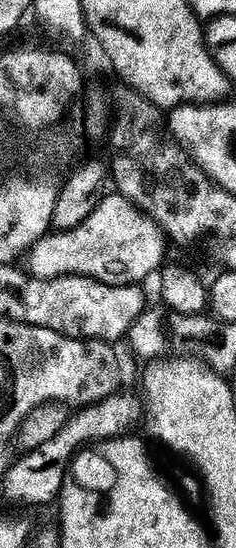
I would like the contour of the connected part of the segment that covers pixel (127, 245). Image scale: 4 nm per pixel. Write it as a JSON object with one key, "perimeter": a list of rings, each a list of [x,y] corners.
{"perimeter":[[[110,192],[110,194],[106,193],[104,197],[102,197],[101,202],[95,208],[93,215],[89,217],[88,220],[83,224],[76,226],[74,230],[53,232],[48,236],[41,238],[40,241],[38,241],[36,245],[31,247],[30,250],[26,253],[25,260],[27,260],[27,264],[25,264],[25,268],[26,271],[33,275],[34,278],[41,278],[45,281],[48,281],[50,278],[71,278],[74,276],[80,276],[82,278],[94,278],[96,282],[106,282],[109,286],[131,286],[134,284],[144,283],[144,278],[149,278],[153,273],[155,273],[154,275],[158,273],[157,268],[161,264],[161,257],[163,257],[165,254],[165,246],[163,242],[165,242],[165,240],[162,230],[144,209],[140,209],[134,206],[131,202],[128,202],[127,199],[125,199],[121,194]]]}

